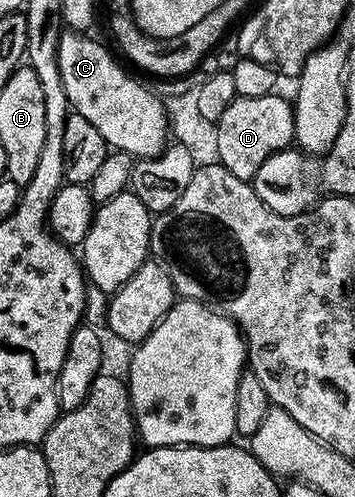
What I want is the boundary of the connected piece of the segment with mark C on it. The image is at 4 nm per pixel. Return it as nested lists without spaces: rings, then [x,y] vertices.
[[[61,31],[58,70],[69,107],[98,129],[111,149],[135,159],[156,158],[167,149],[169,118],[163,99],[132,78],[109,50],[79,31]]]

